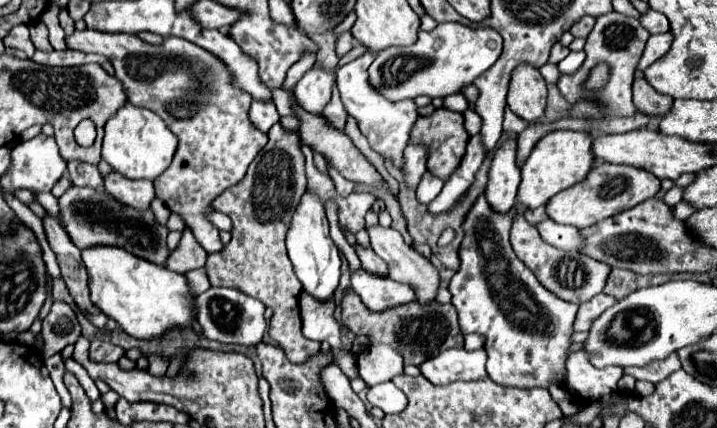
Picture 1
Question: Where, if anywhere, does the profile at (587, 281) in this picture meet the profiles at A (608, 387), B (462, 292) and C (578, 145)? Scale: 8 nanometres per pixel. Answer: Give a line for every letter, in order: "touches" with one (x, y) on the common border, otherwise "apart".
A: apart
B: touches (530, 269)
C: touches (521, 204)

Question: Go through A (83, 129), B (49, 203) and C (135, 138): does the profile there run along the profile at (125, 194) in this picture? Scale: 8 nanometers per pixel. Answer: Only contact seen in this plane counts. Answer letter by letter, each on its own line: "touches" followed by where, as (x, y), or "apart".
A: apart
B: apart
C: touches (129, 177)

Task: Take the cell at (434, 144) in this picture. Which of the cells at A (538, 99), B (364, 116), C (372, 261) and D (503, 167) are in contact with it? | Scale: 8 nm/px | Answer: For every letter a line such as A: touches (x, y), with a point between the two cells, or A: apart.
A: apart
B: touches (410, 129)
C: apart
D: apart

